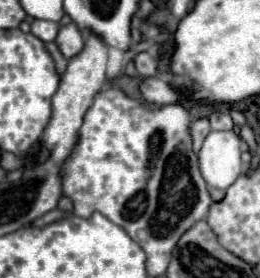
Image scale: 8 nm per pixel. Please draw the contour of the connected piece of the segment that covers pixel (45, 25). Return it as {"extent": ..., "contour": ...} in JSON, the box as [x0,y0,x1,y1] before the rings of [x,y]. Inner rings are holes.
{"extent":[31,20,59,42],"contour":[[[33,20],[31,32],[37,38],[41,38],[43,42],[53,42],[57,32],[59,32],[59,24],[57,22],[49,22],[49,20]]]}

